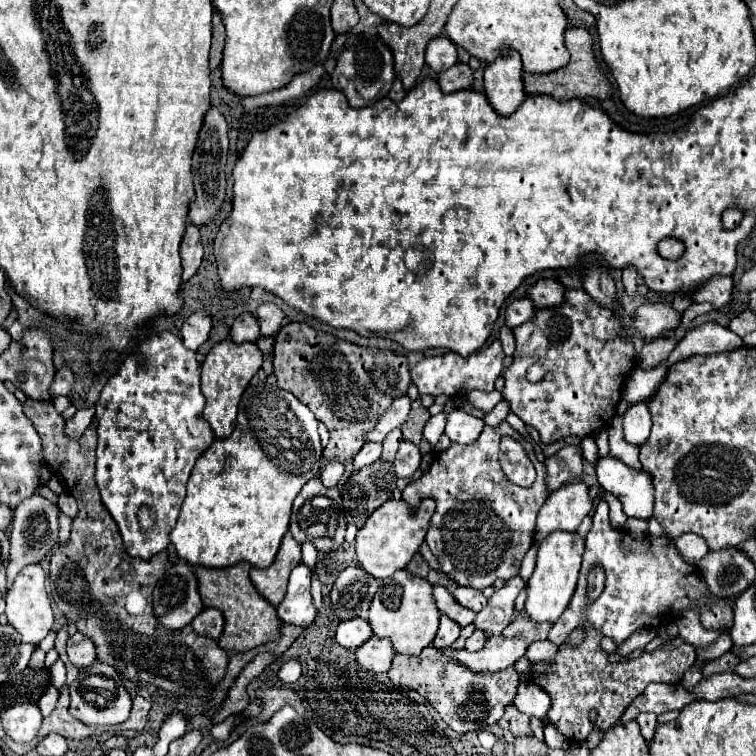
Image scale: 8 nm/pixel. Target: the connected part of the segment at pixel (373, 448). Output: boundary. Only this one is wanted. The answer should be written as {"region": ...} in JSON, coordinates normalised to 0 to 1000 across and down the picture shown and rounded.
{"region":[[[503,585],[481,587],[479,595],[468,603],[468,619],[481,619],[481,616],[497,611],[503,606],[503,598],[505,598],[505,587]]]}

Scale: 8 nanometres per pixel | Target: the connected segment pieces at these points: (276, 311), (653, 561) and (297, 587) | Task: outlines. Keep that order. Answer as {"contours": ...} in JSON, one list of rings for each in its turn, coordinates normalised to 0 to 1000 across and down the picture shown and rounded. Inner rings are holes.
{"contours":[[[[349,399],[341,405],[341,429],[349,444],[362,444],[368,442],[368,437],[373,434],[373,423],[376,423],[376,413],[360,402],[360,399]]],[[[794,661],[788,675],[786,675],[786,693],[783,701],[775,709],[775,730],[772,730],[772,743],[767,751],[767,765],[762,783],[746,807],[746,812],[735,820],[730,828],[725,847],[741,854],[751,839],[770,825],[770,817],[778,817],[786,831],[796,833],[799,841],[810,844],[815,852],[823,852],[831,841],[836,841],[847,831],[870,831],[873,828],[873,815],[870,810],[889,810],[897,812],[907,804],[923,804],[926,807],[926,820],[934,833],[955,833],[968,831],[971,825],[971,804],[960,794],[952,794],[942,804],[931,804],[929,796],[942,788],[934,770],[929,767],[926,757],[921,754],[918,746],[910,746],[894,728],[892,714],[884,709],[876,712],[852,712],[841,714],[825,701],[815,701],[804,690],[804,667],[802,661]],[[786,746],[796,746],[802,757],[802,778],[794,786],[794,791],[775,802],[775,762]]],[[[402,743],[394,746],[384,759],[381,783],[368,802],[368,815],[373,823],[399,831],[415,823],[418,802],[413,799],[410,770],[413,770],[413,751],[407,751]]]]}

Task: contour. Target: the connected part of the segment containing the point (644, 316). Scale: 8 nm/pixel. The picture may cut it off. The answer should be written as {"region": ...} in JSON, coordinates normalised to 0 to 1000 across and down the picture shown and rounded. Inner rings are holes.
{"region":[[[868,399],[868,402],[852,402],[841,410],[839,421],[839,434],[831,439],[847,439],[854,450],[870,447],[878,437],[894,437],[897,429],[902,426],[902,415],[897,415],[889,402]]]}

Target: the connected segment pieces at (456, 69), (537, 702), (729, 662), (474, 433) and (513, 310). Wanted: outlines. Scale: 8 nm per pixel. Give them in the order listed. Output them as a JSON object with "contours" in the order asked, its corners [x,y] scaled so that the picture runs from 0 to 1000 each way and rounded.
{"contours":[[[[601,85],[598,90],[587,93],[582,101],[579,101],[579,111],[582,111],[582,119],[587,124],[595,124],[595,122],[603,122],[603,119],[619,119],[624,114],[624,93],[616,87],[616,85]]],[[[690,899],[685,905],[685,918],[677,929],[688,942],[698,944],[698,947],[709,947],[709,950],[720,950],[725,937],[728,937],[728,921],[712,910],[709,905],[704,902],[696,902]]],[[[958,862],[952,870],[947,873],[939,873],[931,878],[929,884],[929,894],[937,897],[937,894],[944,894],[944,892],[955,892],[955,889],[971,889],[974,878],[979,876],[979,870],[968,862]]],[[[598,542],[593,548],[593,558],[590,558],[590,577],[598,582],[598,585],[606,585],[606,587],[619,587],[624,582],[630,582],[635,577],[640,566],[640,556],[638,553],[630,553],[630,550],[622,550],[616,548],[614,542]]],[[[683,394],[680,399],[672,402],[667,426],[669,426],[669,431],[683,434],[683,431],[688,431],[690,426],[701,423],[704,418],[706,418],[706,402],[704,402],[704,397],[701,397],[701,394]]]]}

